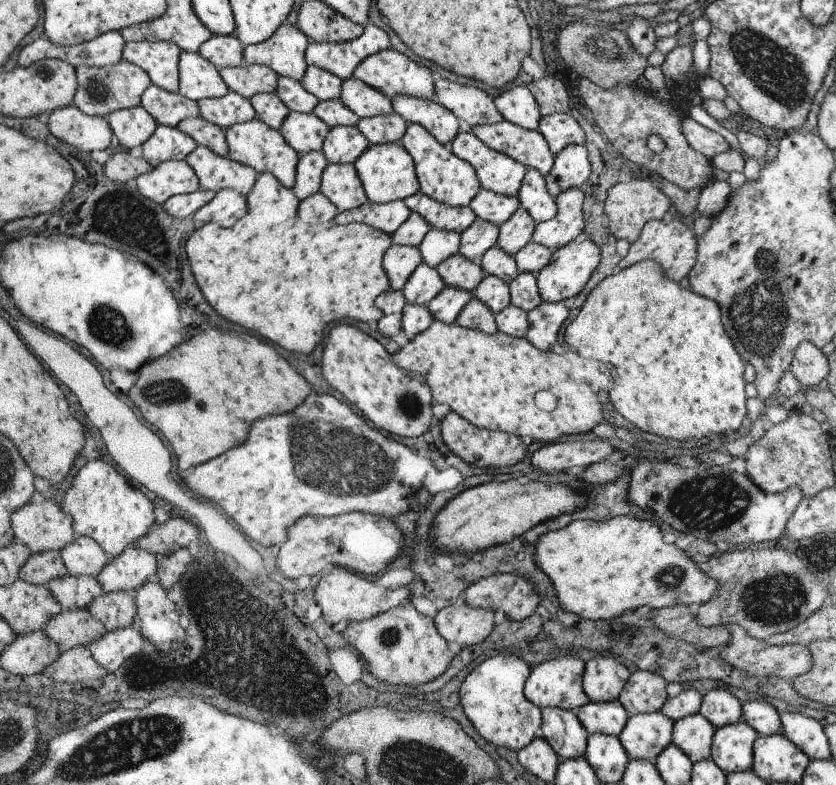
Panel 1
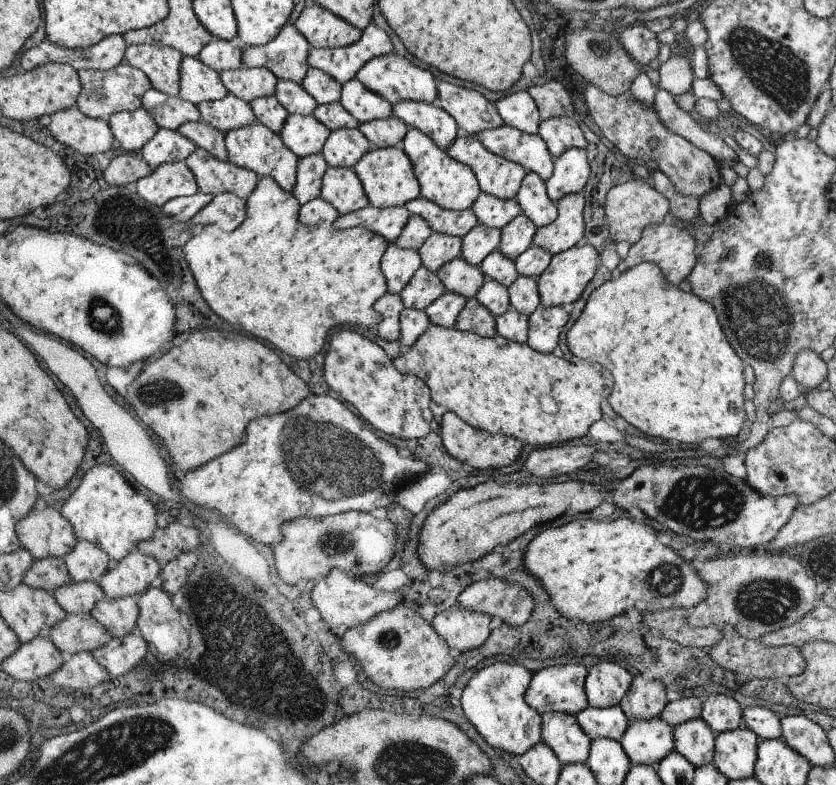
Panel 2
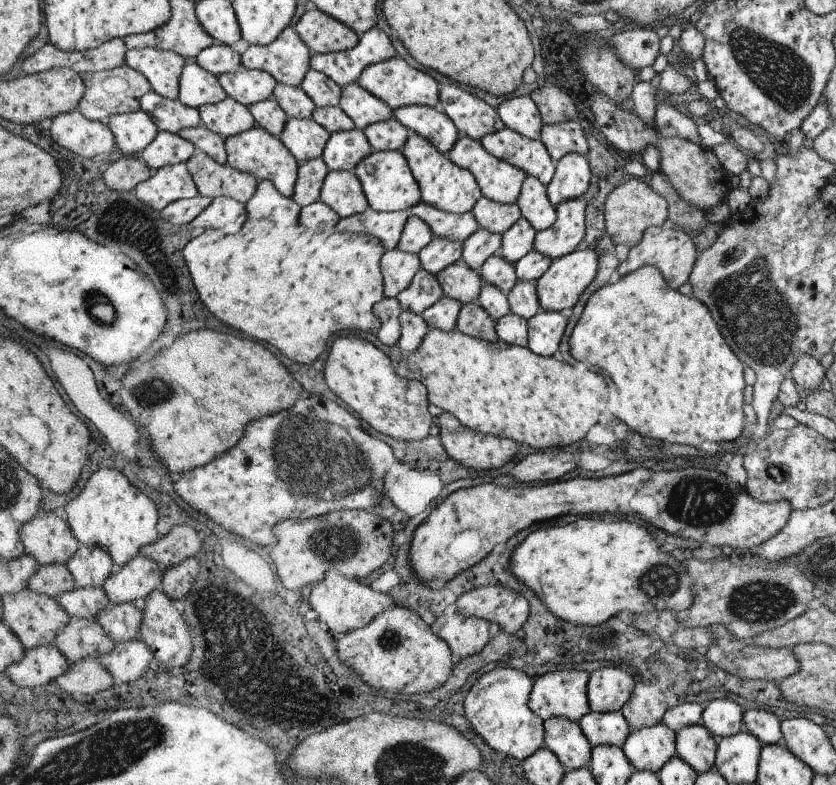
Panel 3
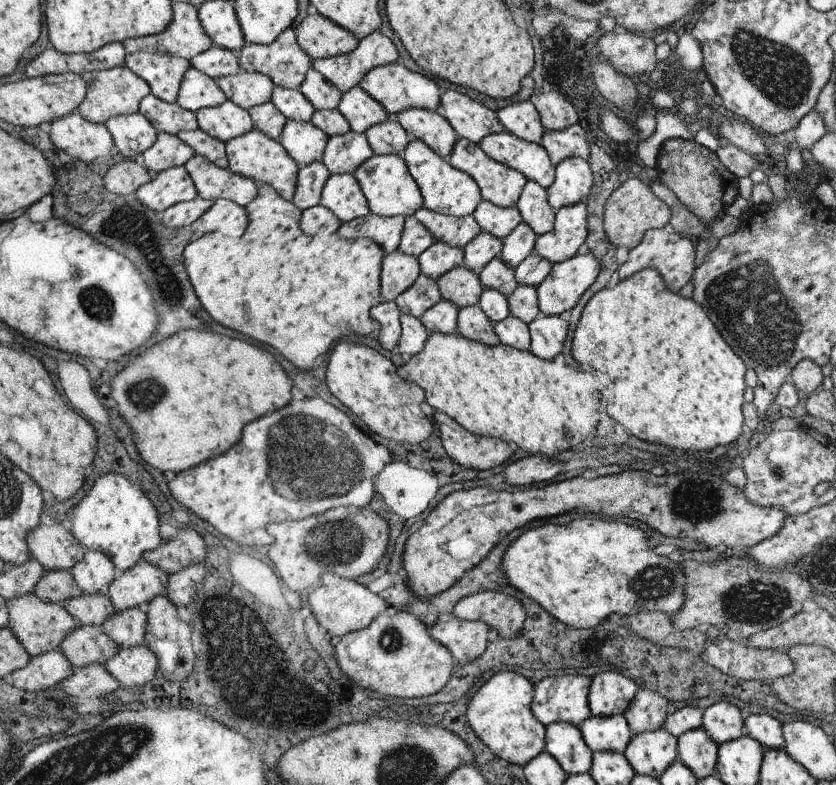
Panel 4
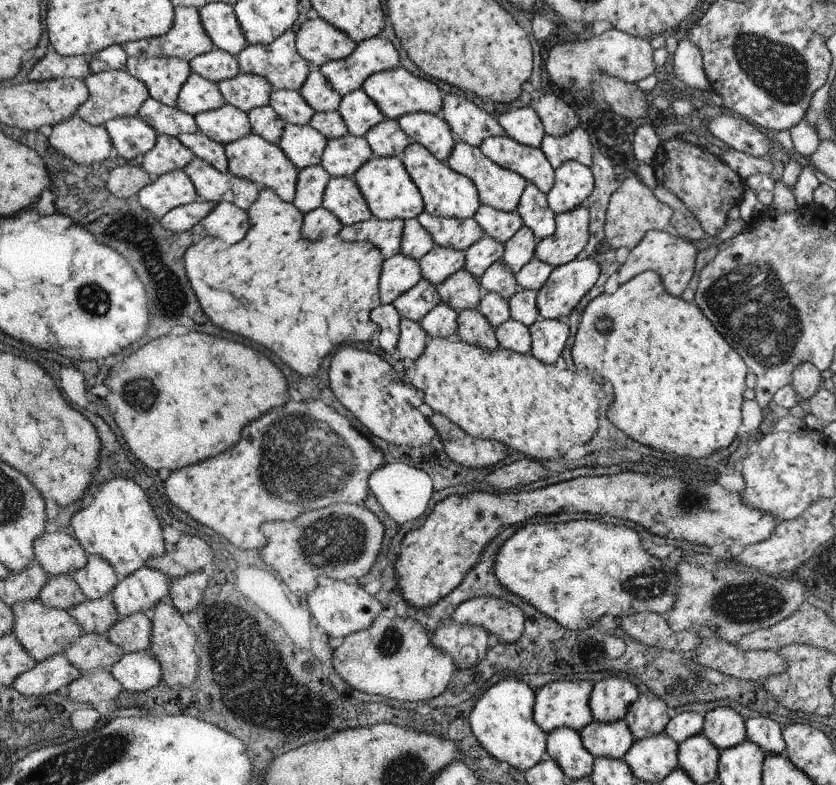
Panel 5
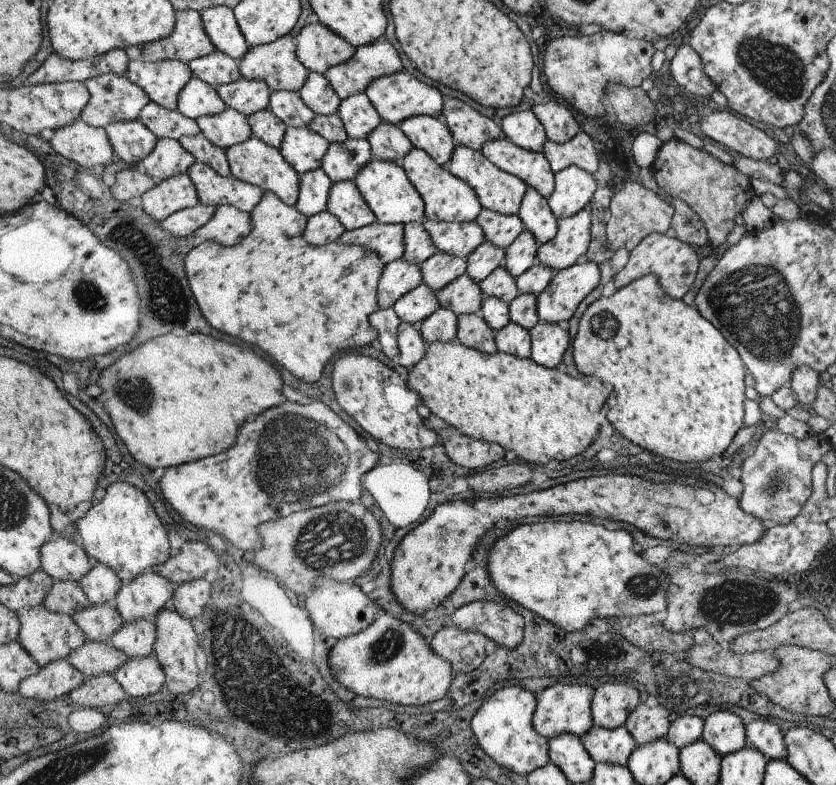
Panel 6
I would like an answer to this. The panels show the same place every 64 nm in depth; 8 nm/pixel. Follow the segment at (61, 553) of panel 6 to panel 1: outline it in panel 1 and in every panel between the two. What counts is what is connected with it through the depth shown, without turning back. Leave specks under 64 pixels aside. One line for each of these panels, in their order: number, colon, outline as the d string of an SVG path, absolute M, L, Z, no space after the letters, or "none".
1: M39 496L37 500L25 502L19 508L15 508L9 516L11 516L13 538L17 542L21 542L31 554L33 552L41 552L41 550L55 550L55 552L59 552L59 548L69 544L73 540L73 536L75 536L73 518L57 502L53 502L53 498L41 498Z
2: M41 504L35 506L35 510L27 510L25 516L15 520L13 530L19 546L25 548L31 558L63 558L63 554L71 552L77 542L71 522L51 504Z
3: M47 512L45 516L35 516L35 520L27 520L25 524L21 524L17 528L17 536L19 536L21 544L23 544L23 554L33 556L39 562L39 566L65 564L79 550L77 538L73 536L69 524L61 520L59 512Z
4: M59 522L39 524L37 528L27 530L25 546L33 560L37 560L45 572L49 570L71 570L83 556L85 550L75 540L71 532L67 532Z
5: M59 528L55 532L45 532L33 538L31 550L33 562L37 562L49 576L73 576L87 564L87 552L83 546Z

